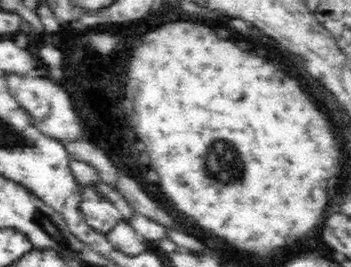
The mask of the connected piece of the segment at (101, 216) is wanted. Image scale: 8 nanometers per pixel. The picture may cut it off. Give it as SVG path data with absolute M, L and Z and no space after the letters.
M84 188L81 210L87 222L96 230L107 234L118 222L123 221L123 213L112 205L101 193Z

